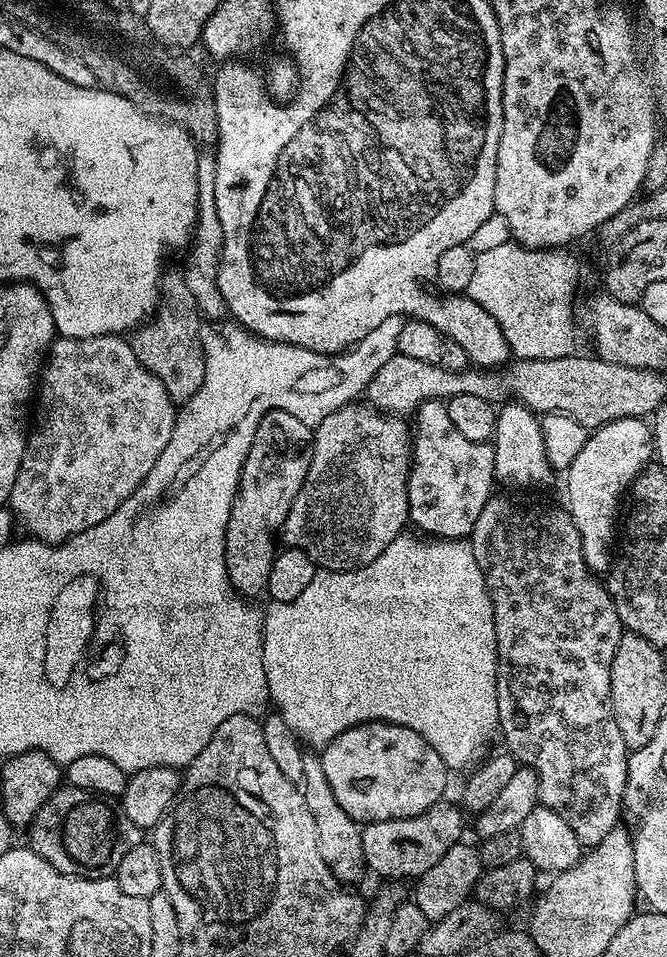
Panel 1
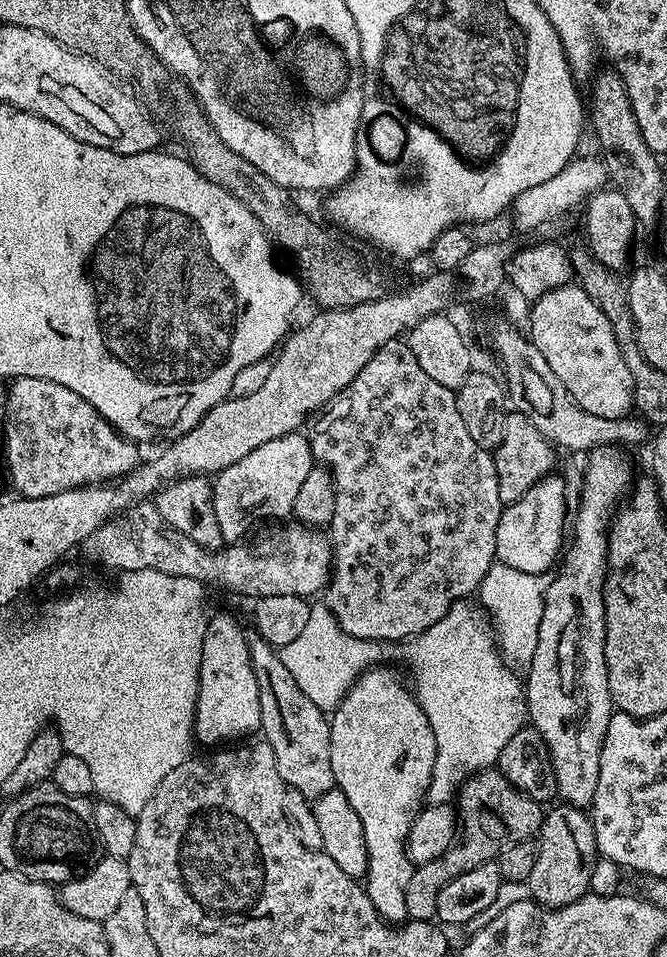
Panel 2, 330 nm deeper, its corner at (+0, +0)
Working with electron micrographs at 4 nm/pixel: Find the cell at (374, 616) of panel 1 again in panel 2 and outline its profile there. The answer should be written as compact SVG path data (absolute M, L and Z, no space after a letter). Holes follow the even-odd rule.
M468 598L455 600L450 610L446 610L446 614L438 618L438 622L434 622L434 626L399 642L354 638L346 634L342 626L338 626L327 604L316 602L312 604L310 619L302 629L302 634L298 634L294 642L286 642L286 646L279 649L279 653L286 670L290 670L294 682L298 682L302 689L302 694L306 694L306 698L310 698L314 706L325 710L334 710L339 706L356 679L370 668L385 662L396 662L392 660L401 660L412 671L410 687L418 706L422 706L422 714L426 714L430 722L430 730L434 730L436 743L434 774L426 797L428 804L452 804L457 799L460 785L475 772L491 769L498 754L502 754L502 749L506 747L506 742L510 742L510 738L514 738L514 734L518 734L518 730L522 730L529 723L525 685L521 677L519 680L512 673L515 671L506 663L496 643L496 634L487 612L479 603Z

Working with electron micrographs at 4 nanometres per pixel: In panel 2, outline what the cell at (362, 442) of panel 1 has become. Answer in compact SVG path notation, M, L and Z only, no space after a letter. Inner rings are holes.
M145 502L143 504L135 504L132 508L128 508L124 512L120 512L117 516L112 516L110 519L106 520L102 526L98 526L98 530L94 530L94 534L90 534L82 543L82 550L85 554L89 556L92 560L98 560L100 563L105 564L108 568L116 568L120 572L133 572L134 570L162 570L166 574L174 574L178 577L194 578L196 581L203 583L205 585L211 586L211 584L218 584L220 586L226 586L228 589L242 594L244 596L250 596L252 600L257 600L262 597L270 597L271 595L285 595L294 594L295 596L302 596L305 598L312 598L312 595L319 595L324 588L328 585L328 580L332 572L332 546L329 537L324 533L320 532L319 529L311 528L309 525L305 525L299 522L291 522L292 524L284 524L288 522L282 522L280 526L274 526L275 524L266 524L258 531L256 534L249 539L250 544L242 542L236 542L227 546L221 546L215 550L209 550L198 546L198 542L194 542L190 538L186 538L186 534L182 534L178 530L174 530L170 527L166 521L162 518L162 514L158 514L155 503Z

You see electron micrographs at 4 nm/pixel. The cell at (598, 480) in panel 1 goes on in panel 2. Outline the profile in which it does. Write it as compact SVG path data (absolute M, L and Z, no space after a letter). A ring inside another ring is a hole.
M601 446L587 455L579 509L577 512L575 509L574 519L570 524L570 539L555 569L556 577L549 579L544 589L538 646L534 646L534 658L526 665L528 718L531 727L540 731L550 750L559 799L565 804L573 804L576 808L585 810L591 809L594 790L598 790L598 766L604 759L602 742L606 738L606 726L610 726L614 711L604 653L604 583L608 577L608 525L613 519L617 504L632 482L625 458L614 449L612 446Z

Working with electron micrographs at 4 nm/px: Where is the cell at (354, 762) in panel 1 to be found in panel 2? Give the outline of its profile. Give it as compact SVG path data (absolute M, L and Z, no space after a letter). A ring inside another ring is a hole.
M377 666L363 672L354 682L354 686L342 698L342 702L337 706L330 716L332 729L330 730L330 766L334 766L335 787L340 789L342 794L354 806L354 814L362 822L362 834L366 838L366 854L368 855L368 874L366 877L366 891L370 902L374 902L374 910L389 924L401 925L408 920L406 910L406 886L410 886L410 878L414 871L412 860L408 857L408 834L414 818L425 807L428 787L434 774L434 758L436 757L436 743L434 742L434 730L430 730L430 722L426 714L422 714L422 706L418 706L416 697L409 685L400 681L400 676L392 666Z

